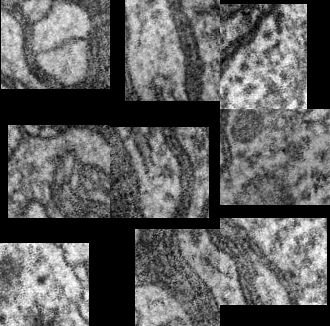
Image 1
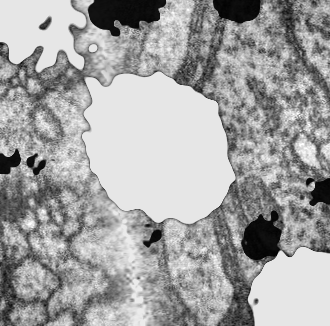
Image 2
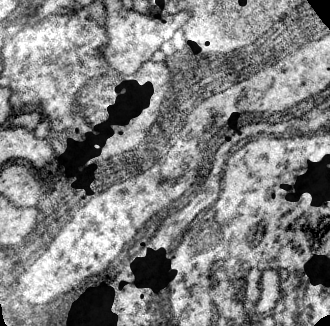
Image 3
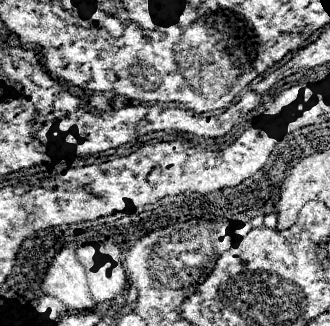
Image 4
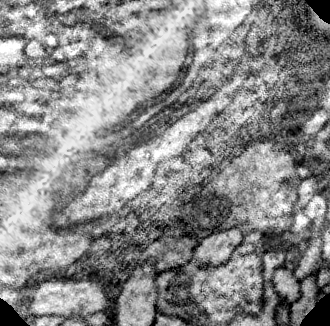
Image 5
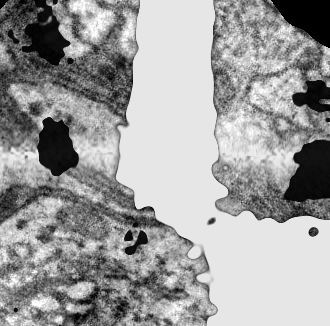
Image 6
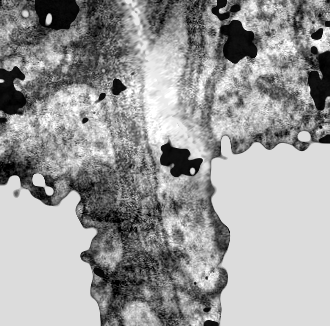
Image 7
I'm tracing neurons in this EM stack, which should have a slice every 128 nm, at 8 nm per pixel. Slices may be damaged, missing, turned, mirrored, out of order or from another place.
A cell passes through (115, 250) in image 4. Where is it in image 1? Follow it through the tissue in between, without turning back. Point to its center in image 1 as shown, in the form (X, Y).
(66, 64)

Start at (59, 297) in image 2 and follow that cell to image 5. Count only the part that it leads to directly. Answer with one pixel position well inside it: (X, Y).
(208, 300)

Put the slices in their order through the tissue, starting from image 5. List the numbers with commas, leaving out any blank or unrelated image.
5, 7, 2, 6, 3, 1, 4

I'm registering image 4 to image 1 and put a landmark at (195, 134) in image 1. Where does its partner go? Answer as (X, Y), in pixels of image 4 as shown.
(116, 123)

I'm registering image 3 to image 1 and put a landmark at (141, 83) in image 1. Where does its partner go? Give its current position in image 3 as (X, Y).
(92, 200)

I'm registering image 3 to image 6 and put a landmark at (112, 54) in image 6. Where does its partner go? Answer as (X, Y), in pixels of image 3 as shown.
(40, 191)

